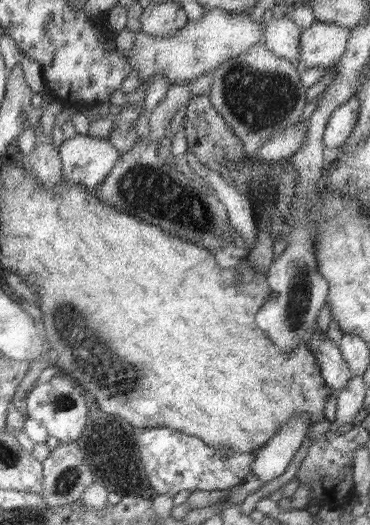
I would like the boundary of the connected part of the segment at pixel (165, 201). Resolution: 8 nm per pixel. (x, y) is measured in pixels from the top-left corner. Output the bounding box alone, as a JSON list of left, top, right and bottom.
[94,82,236,254]

